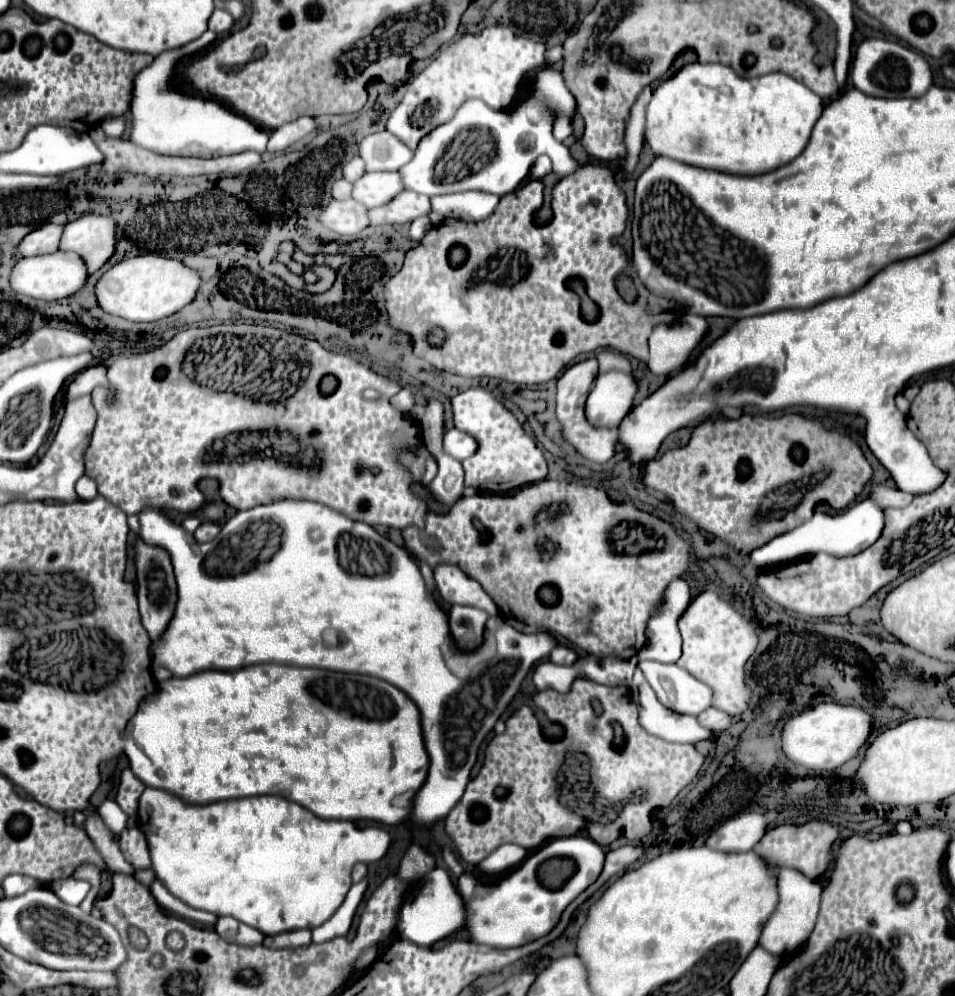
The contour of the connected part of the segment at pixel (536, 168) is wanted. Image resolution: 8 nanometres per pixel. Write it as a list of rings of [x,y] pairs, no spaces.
[[[539,156],[531,168],[531,178],[543,178],[551,172],[551,162],[549,162],[549,156]]]

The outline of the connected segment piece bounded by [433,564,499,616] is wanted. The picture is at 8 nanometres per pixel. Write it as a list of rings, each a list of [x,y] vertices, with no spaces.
[[[439,564],[433,570],[435,584],[439,594],[449,604],[463,604],[463,606],[475,606],[485,610],[487,614],[495,616],[499,614],[495,602],[491,596],[481,588],[481,584],[473,578],[469,578],[459,566],[453,564]]]

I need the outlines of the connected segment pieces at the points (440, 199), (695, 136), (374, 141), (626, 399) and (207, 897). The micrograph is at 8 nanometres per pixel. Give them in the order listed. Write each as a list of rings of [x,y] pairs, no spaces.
[[[461,192],[461,194],[445,194],[431,198],[433,210],[445,218],[457,218],[465,222],[485,220],[495,206],[499,204],[499,196],[487,192]]]
[[[687,64],[675,76],[663,80],[647,106],[645,140],[657,156],[667,156],[689,166],[717,170],[735,176],[759,176],[777,170],[797,158],[823,112],[823,98],[787,74],[773,72],[761,78],[741,78],[723,64]]]
[[[387,130],[369,134],[361,142],[359,150],[361,150],[361,158],[365,160],[367,170],[371,170],[371,172],[375,172],[375,170],[393,172],[393,170],[399,170],[401,166],[405,166],[413,158],[413,150],[409,146],[405,146],[397,136],[389,134]]]
[[[609,370],[599,374],[587,398],[587,420],[593,426],[619,426],[633,408],[637,382],[631,374]]]
[[[145,788],[139,800],[137,824],[147,836],[153,872],[173,896],[191,908],[217,916],[233,916],[261,930],[265,936],[297,928],[313,930],[321,922],[327,922],[351,888],[353,866],[357,862],[371,864],[381,860],[391,842],[389,834],[379,826],[357,828],[347,820],[321,820],[281,796],[253,796],[197,806],[165,790]]]

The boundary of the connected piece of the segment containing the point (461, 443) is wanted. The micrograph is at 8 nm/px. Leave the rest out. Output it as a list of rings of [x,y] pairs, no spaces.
[[[455,428],[445,432],[443,444],[445,444],[445,452],[457,460],[465,460],[477,452],[477,440],[465,432],[457,432]]]

